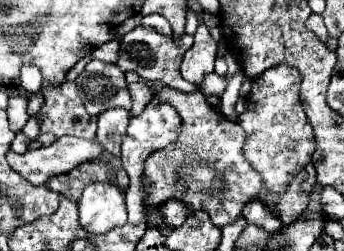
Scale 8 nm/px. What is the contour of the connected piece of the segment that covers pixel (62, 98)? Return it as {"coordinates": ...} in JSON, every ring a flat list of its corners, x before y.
{"coordinates":[[62,83,54,89,42,89,44,107,36,115,40,131,48,131,54,137,76,135,96,137,96,117,88,115,82,99,78,97,76,83]]}

